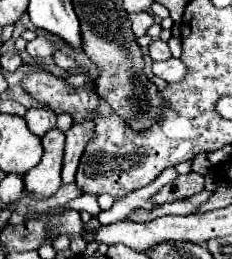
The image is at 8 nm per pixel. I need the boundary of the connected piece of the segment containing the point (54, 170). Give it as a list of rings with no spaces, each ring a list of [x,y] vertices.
[[[59,128],[49,130],[43,136],[43,158],[41,162],[29,170],[23,180],[25,180],[25,188],[39,196],[51,196],[53,192],[57,192],[57,188],[61,186],[61,162],[63,162],[63,148],[65,148],[65,132],[61,132]]]

